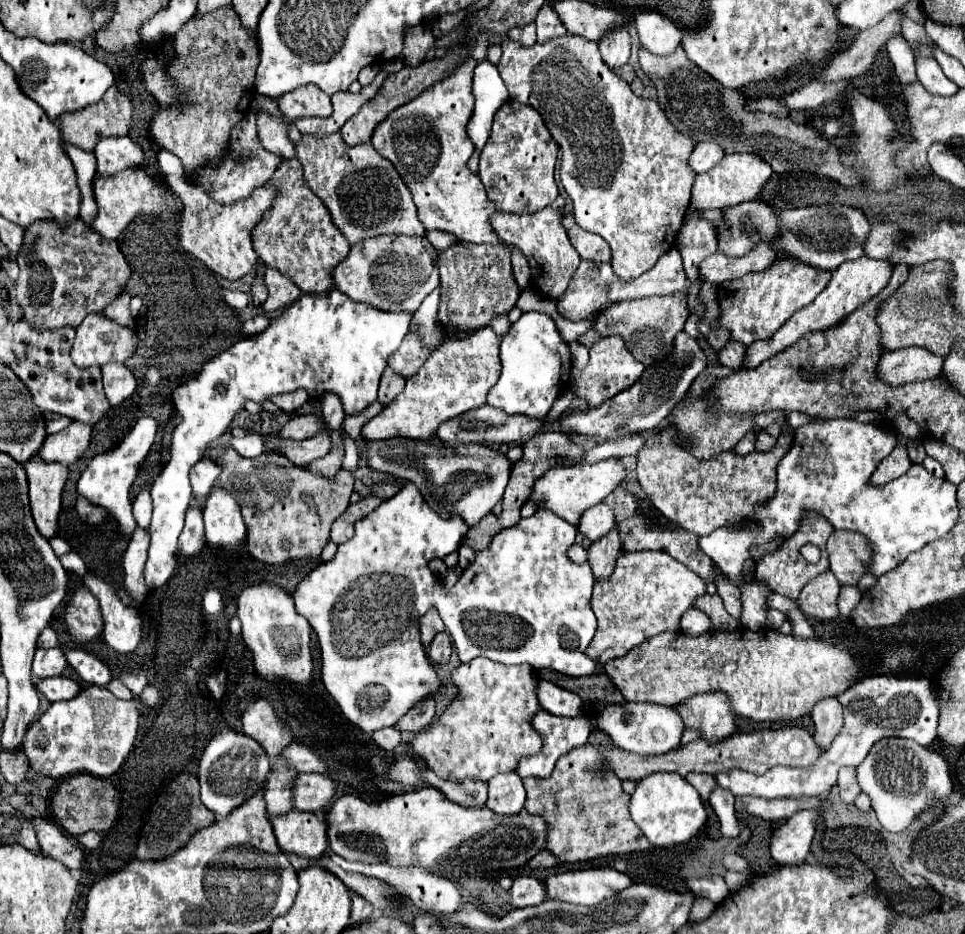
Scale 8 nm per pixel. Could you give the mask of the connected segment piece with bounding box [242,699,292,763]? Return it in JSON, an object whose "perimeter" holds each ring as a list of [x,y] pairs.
{"perimeter":[[[258,699],[244,711],[242,733],[264,747],[270,763],[274,763],[280,751],[292,743],[290,729],[280,723],[272,705],[266,699]]]}

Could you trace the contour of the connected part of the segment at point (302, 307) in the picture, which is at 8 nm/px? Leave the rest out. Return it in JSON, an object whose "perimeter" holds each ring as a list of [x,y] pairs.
{"perimeter":[[[330,291],[328,295],[300,295],[298,301],[294,301],[282,315],[274,319],[262,333],[246,337],[220,355],[212,357],[202,373],[182,387],[184,399],[172,399],[176,411],[182,415],[180,425],[172,433],[172,445],[170,445],[170,461],[160,471],[160,475],[154,479],[150,493],[152,493],[152,523],[148,527],[150,531],[150,547],[148,547],[148,559],[144,563],[144,581],[148,589],[162,587],[170,575],[176,569],[176,541],[184,527],[184,515],[190,505],[190,479],[188,471],[194,463],[198,463],[204,457],[204,451],[208,443],[216,441],[224,435],[224,431],[230,427],[230,421],[236,413],[242,411],[242,405],[246,399],[252,399],[256,403],[262,403],[268,399],[268,395],[276,393],[288,393],[296,389],[306,389],[308,395],[318,397],[332,393],[340,399],[344,415],[356,415],[362,413],[370,403],[376,401],[378,393],[378,381],[382,371],[388,365],[388,357],[400,347],[404,335],[408,333],[412,315],[410,313],[386,313],[378,311],[366,303],[354,303],[340,291]]]}

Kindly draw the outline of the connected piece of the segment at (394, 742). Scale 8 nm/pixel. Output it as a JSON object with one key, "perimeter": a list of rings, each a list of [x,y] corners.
{"perimeter":[[[390,727],[390,729],[380,729],[380,731],[374,731],[372,733],[372,739],[378,747],[386,749],[386,751],[394,751],[400,743],[400,731],[396,727]]]}

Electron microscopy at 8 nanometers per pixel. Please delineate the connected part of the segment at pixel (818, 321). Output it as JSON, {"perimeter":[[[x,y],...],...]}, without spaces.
{"perimeter":[[[860,257],[854,261],[846,261],[842,263],[834,273],[830,283],[826,285],[826,289],[806,307],[802,307],[798,313],[794,313],[784,327],[781,327],[774,335],[766,341],[756,341],[746,348],[746,357],[743,368],[756,368],[766,359],[773,357],[784,349],[788,348],[792,343],[796,343],[804,333],[810,331],[824,331],[828,327],[834,327],[836,323],[840,323],[844,317],[848,317],[854,309],[858,309],[860,305],[864,305],[868,299],[872,299],[876,293],[880,293],[892,275],[892,265],[888,261],[876,261],[870,257]]]}

